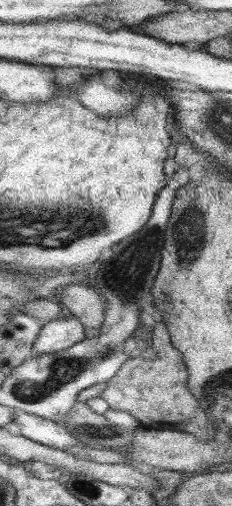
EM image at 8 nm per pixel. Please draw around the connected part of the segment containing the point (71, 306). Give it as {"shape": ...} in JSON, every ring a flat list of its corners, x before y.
{"shape":[[68,286,56,296,66,314,75,317,84,329,98,329,102,325,104,302,94,290,86,286]]}

